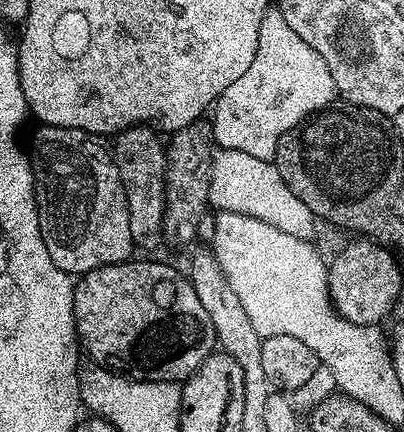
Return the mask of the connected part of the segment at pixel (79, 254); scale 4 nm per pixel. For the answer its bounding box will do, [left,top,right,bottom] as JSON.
[27,126,135,276]

